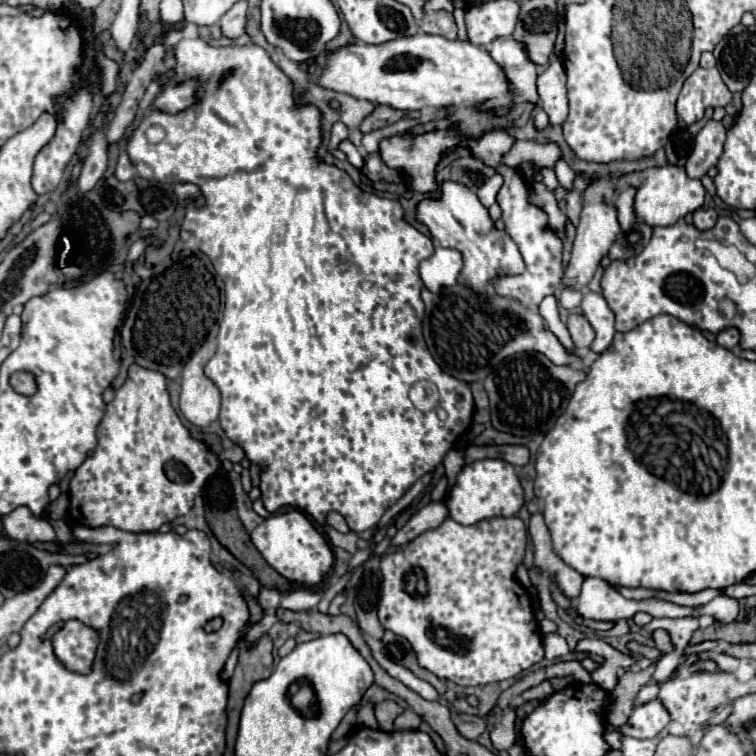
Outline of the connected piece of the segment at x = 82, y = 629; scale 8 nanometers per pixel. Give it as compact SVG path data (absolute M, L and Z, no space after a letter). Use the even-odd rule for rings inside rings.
M67 620L51 638L57 660L71 672L89 674L99 646L99 632L79 620Z

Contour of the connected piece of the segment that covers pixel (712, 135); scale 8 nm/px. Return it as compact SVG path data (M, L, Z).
M709 120L695 138L695 148L687 158L685 170L691 178L701 178L711 166L717 164L725 142L725 128L717 120Z

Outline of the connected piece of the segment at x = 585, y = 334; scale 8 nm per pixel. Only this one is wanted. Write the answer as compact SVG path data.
M571 314L569 316L567 330L571 334L571 340L573 340L575 348L591 346L591 342L593 342L593 328L589 326L589 322L585 322L585 318L581 318L581 314Z

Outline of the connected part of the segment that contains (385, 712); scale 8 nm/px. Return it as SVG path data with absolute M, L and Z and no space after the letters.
M385 700L377 703L374 707L374 714L377 719L379 729L385 732L391 732L394 728L394 721L403 709L392 700Z

